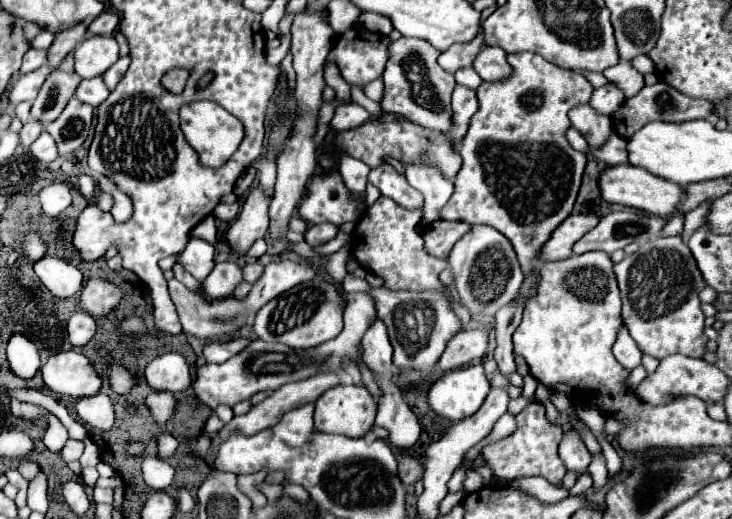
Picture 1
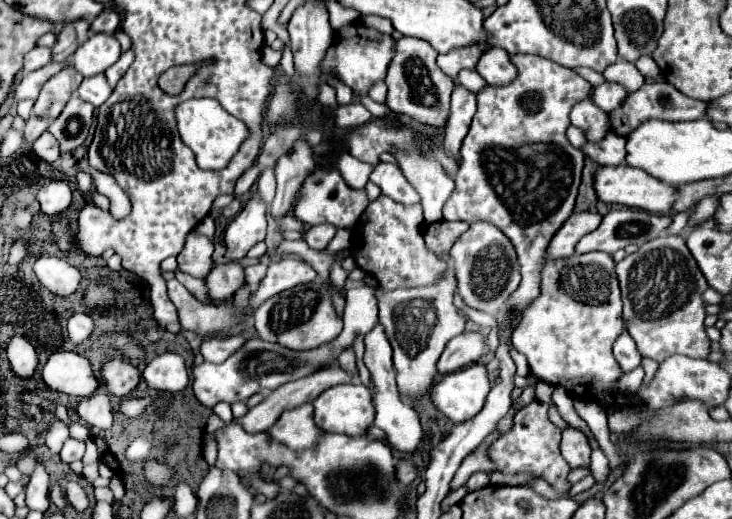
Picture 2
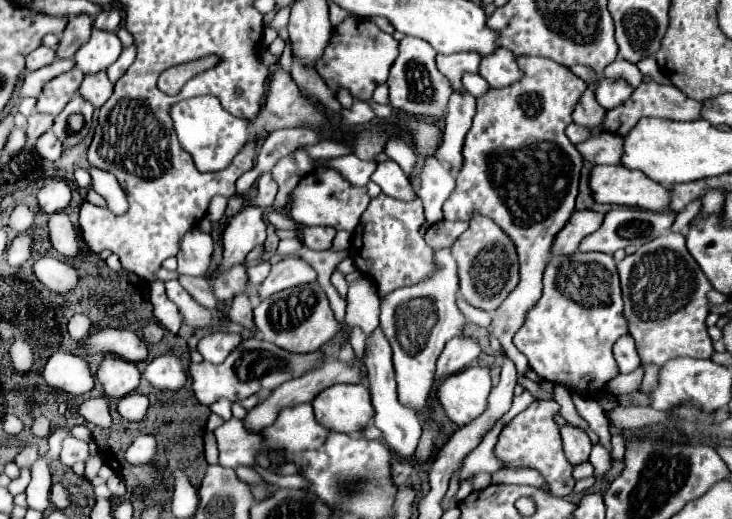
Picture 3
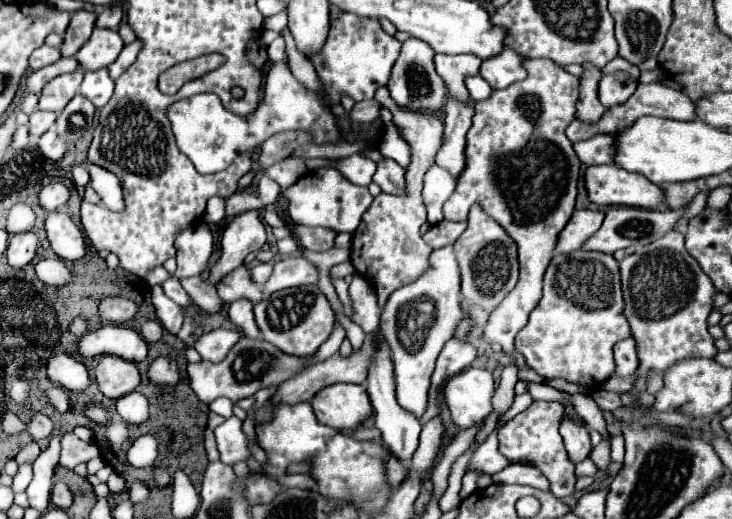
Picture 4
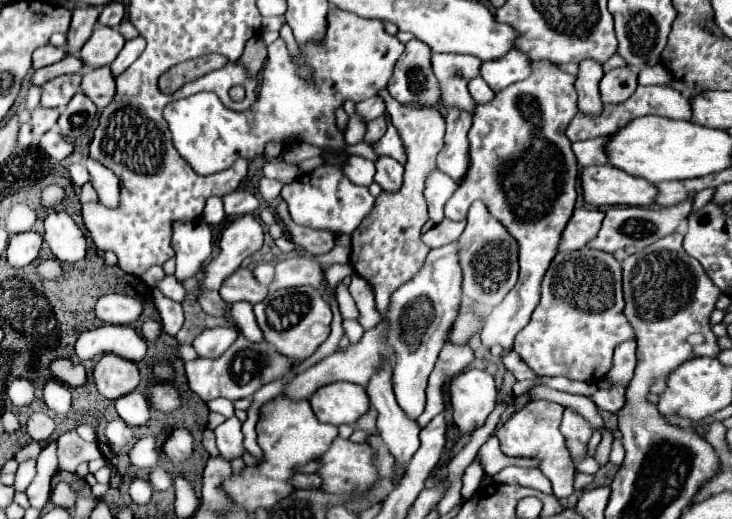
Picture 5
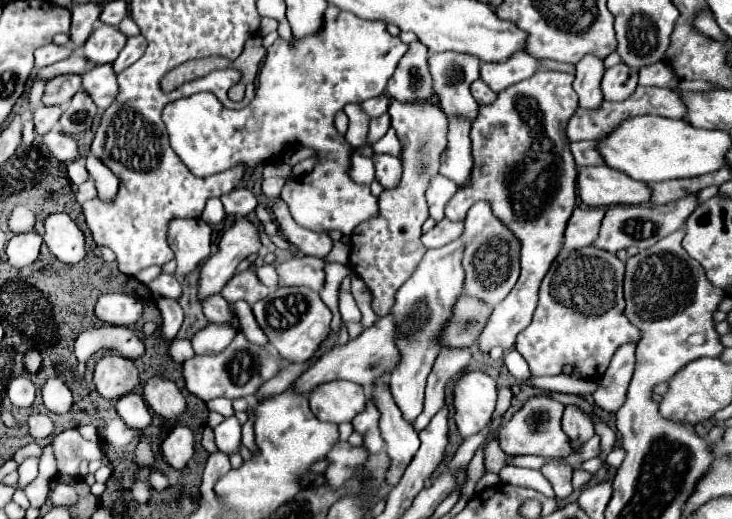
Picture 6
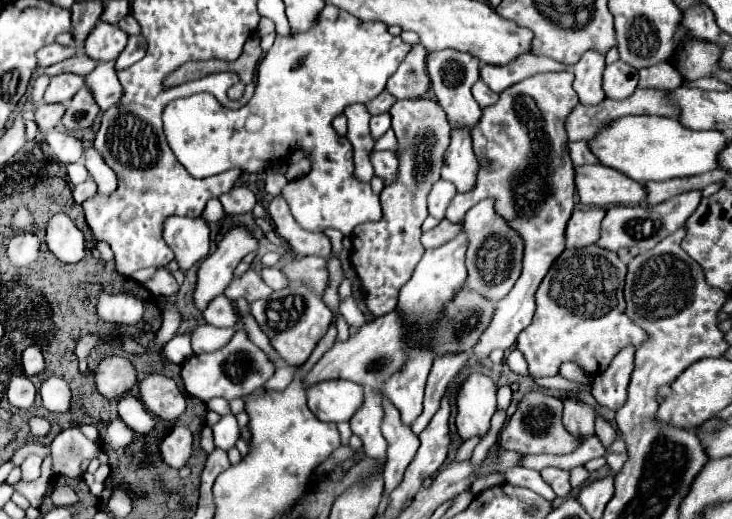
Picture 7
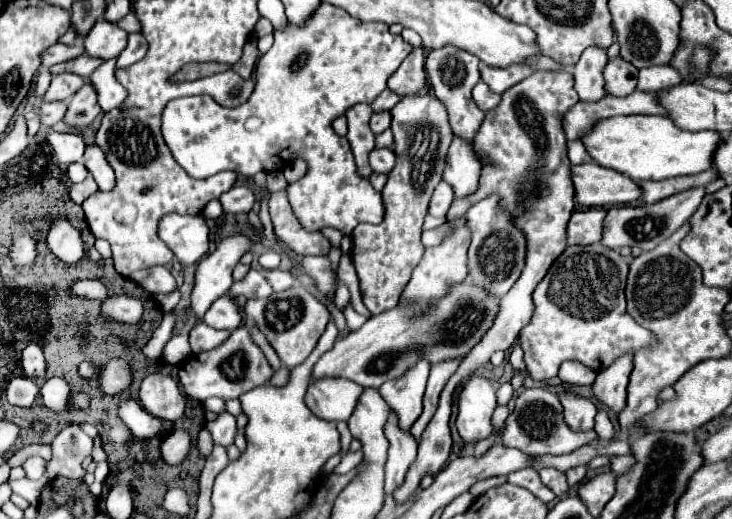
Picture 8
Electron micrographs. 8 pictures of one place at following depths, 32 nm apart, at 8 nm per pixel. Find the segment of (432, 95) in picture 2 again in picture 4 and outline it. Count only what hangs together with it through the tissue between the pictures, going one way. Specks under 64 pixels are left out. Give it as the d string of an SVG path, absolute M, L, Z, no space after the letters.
M408 38L402 44L402 52L392 68L392 76L388 80L390 96L396 104L410 108L410 110L428 110L428 112L440 112L446 104L444 100L444 84L440 84L440 76L436 76L434 64L432 64L432 48L424 44L422 40Z

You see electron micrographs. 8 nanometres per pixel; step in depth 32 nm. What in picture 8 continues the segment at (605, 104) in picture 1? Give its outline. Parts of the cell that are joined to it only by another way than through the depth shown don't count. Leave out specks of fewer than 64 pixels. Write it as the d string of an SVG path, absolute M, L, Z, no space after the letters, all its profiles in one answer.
M616 56L614 60L610 60L606 64L604 80L606 80L606 92L610 92L614 96L628 96L636 88L638 70L630 62Z

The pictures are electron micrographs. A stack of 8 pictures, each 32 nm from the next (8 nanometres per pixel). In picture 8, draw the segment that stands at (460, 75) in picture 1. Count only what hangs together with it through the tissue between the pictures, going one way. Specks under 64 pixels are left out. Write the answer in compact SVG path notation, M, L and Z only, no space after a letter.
M482 80L476 84L476 88L472 90L472 98L476 102L476 106L482 110L482 112L490 112L492 108L496 108L502 100L500 94L494 94Z

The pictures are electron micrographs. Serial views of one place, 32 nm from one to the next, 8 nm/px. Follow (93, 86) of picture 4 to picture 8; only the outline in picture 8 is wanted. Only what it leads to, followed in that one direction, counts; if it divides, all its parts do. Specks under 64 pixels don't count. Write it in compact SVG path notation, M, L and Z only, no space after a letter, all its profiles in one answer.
M117 58L106 60L100 68L96 68L96 72L90 76L90 82L94 84L96 92L98 92L98 104L104 112L110 112L114 108L120 108L120 104L124 104L124 100L128 98L128 90L124 86L118 84L118 80L114 78L114 68L116 68Z

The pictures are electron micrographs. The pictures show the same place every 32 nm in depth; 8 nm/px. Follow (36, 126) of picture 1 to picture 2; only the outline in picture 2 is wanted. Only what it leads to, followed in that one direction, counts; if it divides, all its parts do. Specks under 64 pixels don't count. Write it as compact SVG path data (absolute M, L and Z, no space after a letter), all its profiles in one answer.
M32 116L32 118L28 118L26 128L24 128L24 138L26 138L26 142L34 142L48 126L50 126L50 120L48 120L48 118L42 118L42 116Z

